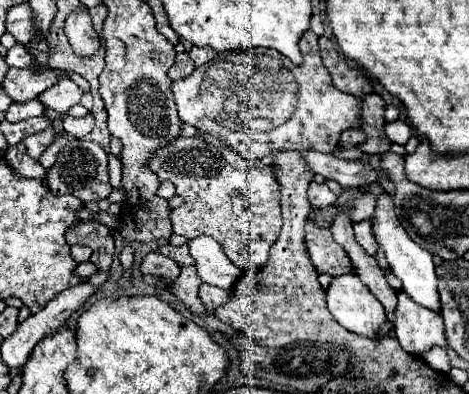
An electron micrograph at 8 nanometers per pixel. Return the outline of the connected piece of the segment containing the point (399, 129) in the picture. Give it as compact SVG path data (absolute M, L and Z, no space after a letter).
M398 119L394 123L386 123L386 135L390 137L392 143L400 143L400 145L406 145L406 141L412 137L412 129L406 121Z

